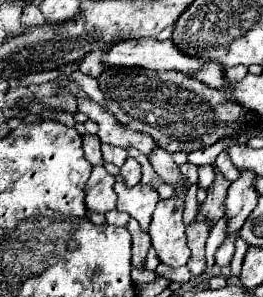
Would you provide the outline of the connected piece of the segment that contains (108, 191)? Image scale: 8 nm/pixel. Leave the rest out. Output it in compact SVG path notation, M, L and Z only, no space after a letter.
M94 167L92 175L86 183L86 211L88 213L108 213L116 209L116 193L114 193L114 175L106 173L106 169Z

